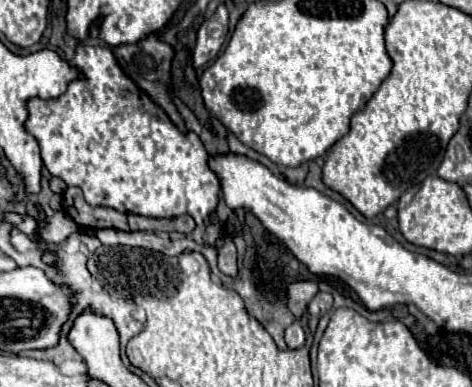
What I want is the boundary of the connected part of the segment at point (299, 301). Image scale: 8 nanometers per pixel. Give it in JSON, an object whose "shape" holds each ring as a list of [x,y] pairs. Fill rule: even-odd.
{"shape":[[[301,281],[301,283],[289,285],[289,289],[287,289],[289,309],[291,309],[291,313],[293,313],[297,319],[307,311],[307,305],[309,305],[309,301],[317,295],[317,291],[319,291],[317,283],[311,283],[311,281]]]}

